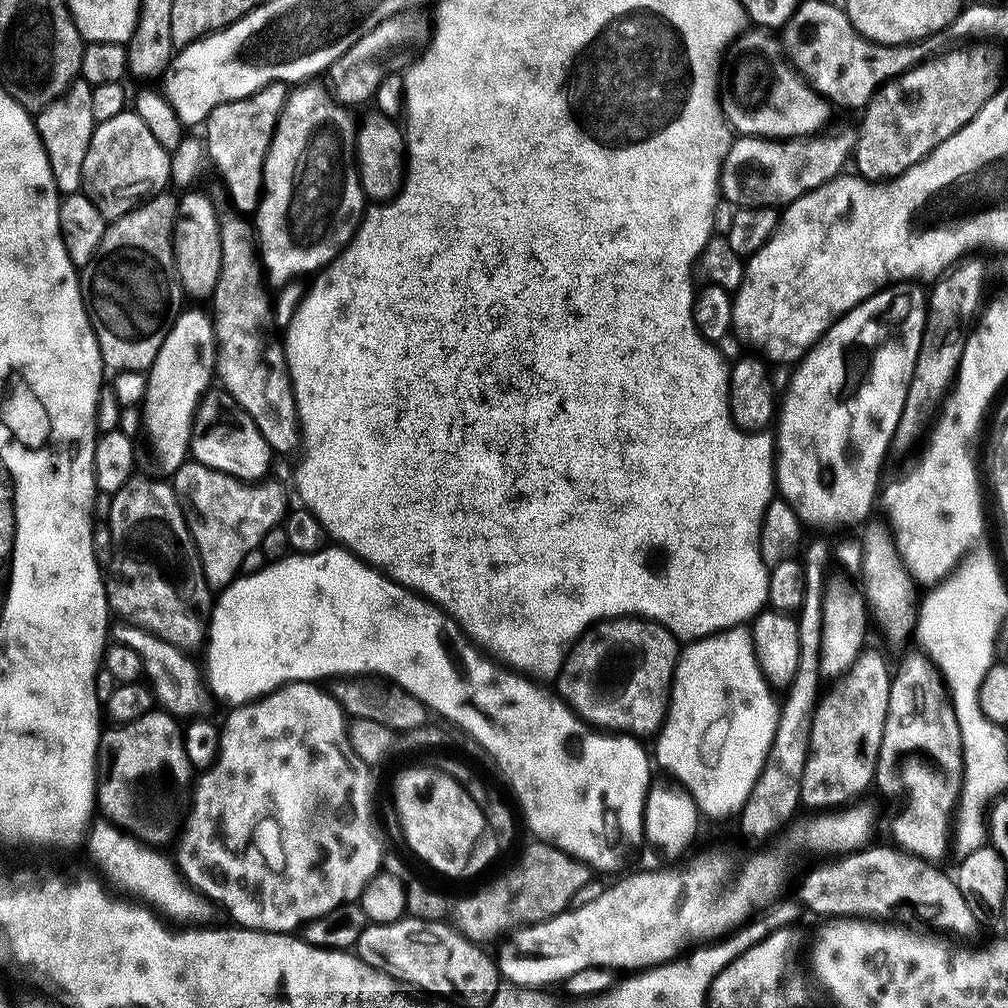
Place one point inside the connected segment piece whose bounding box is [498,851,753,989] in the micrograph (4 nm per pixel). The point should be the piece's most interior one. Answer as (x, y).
(651, 918)

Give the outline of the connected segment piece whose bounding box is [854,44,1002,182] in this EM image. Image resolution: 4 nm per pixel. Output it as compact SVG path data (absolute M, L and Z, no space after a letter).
M976 44L973 48L953 47L939 56L917 64L908 72L887 80L880 85L880 89L872 95L863 109L864 121L860 124L860 137L856 144L854 140L855 171L864 179L873 182L883 182L891 180L893 176L900 176L907 168L930 155L942 142L946 142L946 138L969 124L1001 84L1000 60L996 57L995 50L984 44Z

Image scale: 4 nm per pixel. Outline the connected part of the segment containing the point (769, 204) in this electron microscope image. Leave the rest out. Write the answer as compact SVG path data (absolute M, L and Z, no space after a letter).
M823 135L811 138L765 138L763 136L745 136L733 139L728 147L724 165L720 168L720 190L723 199L740 208L774 208L794 203L799 196L805 196L810 190L822 186L827 180L841 175L844 163L850 160L850 144L842 137L823 140Z

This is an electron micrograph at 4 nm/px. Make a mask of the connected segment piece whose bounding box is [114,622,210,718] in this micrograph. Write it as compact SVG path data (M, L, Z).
M127 622L119 625L121 628L115 629L114 636L119 643L130 646L130 650L134 650L142 658L144 663L144 676L152 679L156 683L154 687L154 696L158 701L159 707L163 711L177 717L196 718L208 708L208 700L210 701L210 692L206 687L205 681L202 679L202 672L195 668L190 661L187 660L185 653L181 649L176 648L173 644L168 644L164 640L152 635L150 632L137 628L135 624Z

